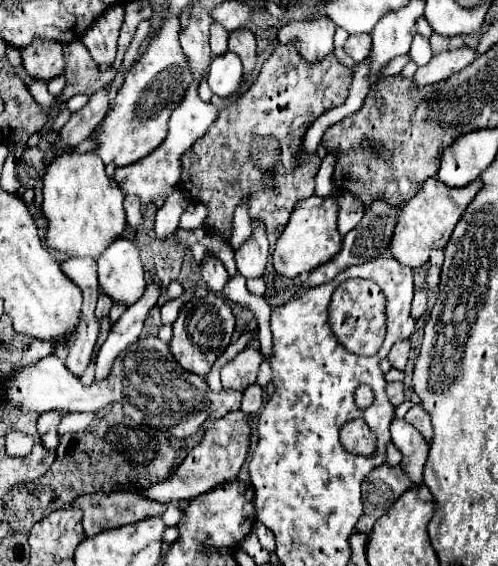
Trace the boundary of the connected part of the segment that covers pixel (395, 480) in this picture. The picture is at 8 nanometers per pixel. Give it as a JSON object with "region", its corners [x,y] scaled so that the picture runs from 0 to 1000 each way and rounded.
{"region":[[[769,820],[765,827],[753,827],[733,848],[729,848],[729,890],[733,905],[717,922],[717,940],[741,943],[749,926],[789,894],[789,887],[821,866],[829,855],[817,848],[817,837],[809,827],[797,823],[777,823]]]}

